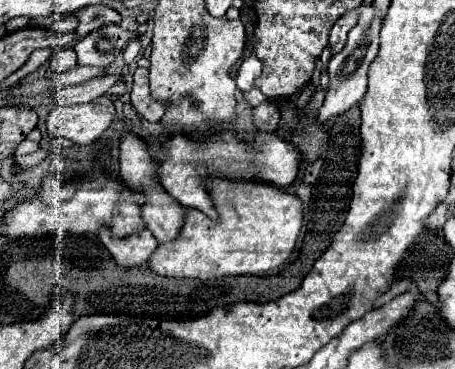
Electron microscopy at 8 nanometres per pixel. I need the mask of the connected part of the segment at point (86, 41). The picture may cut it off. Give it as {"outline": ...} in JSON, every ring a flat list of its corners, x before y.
{"outline":[[109,25,89,33,87,37,75,43,77,65,91,65,91,67,111,67,121,53,123,45,131,39,119,25]]}

